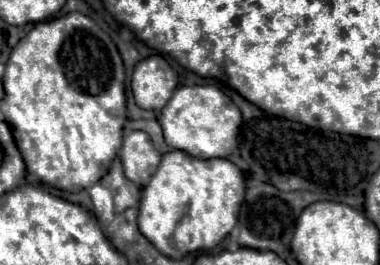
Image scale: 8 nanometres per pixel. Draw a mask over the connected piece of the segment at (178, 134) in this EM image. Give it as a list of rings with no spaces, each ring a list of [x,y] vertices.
[[[180,86],[172,100],[162,108],[160,124],[168,146],[202,160],[210,160],[226,158],[236,150],[242,114],[238,106],[216,86]]]

